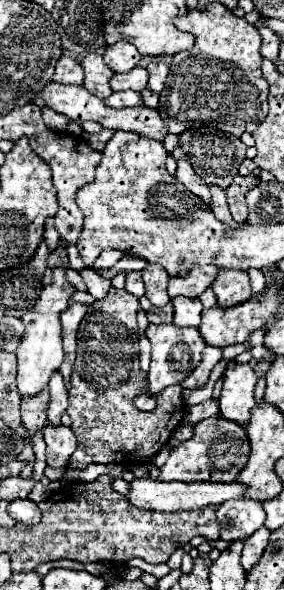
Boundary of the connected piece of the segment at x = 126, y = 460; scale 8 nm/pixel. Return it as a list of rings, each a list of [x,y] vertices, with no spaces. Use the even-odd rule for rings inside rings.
[[[110,288],[106,298],[88,308],[80,324],[78,356],[74,362],[70,404],[66,410],[72,418],[72,432],[78,440],[78,448],[68,462],[70,468],[86,468],[88,464],[120,464],[130,468],[156,456],[184,418],[180,384],[168,386],[162,394],[154,396],[158,406],[152,412],[140,412],[132,404],[142,390],[148,390],[138,362],[138,308],[140,302],[136,296],[126,290]]]

